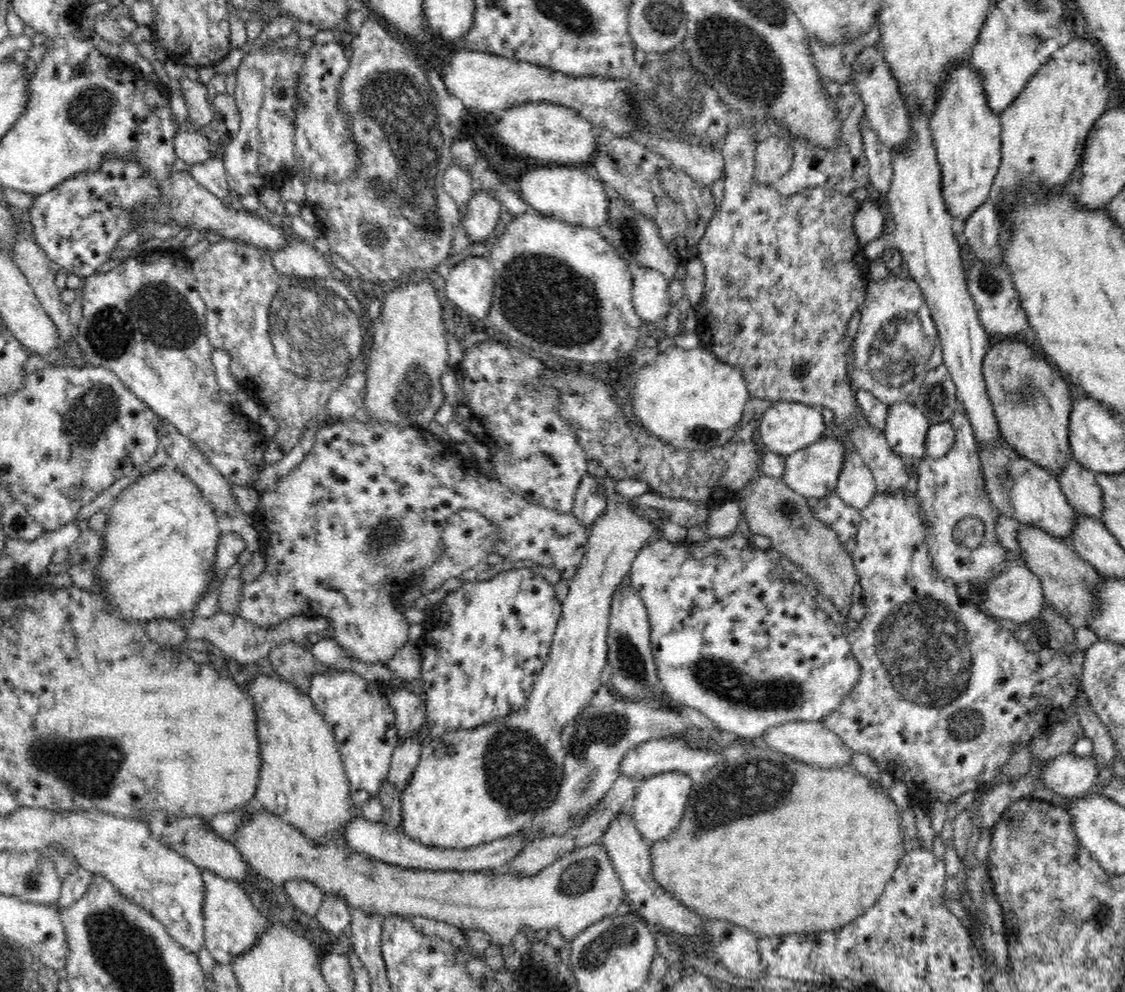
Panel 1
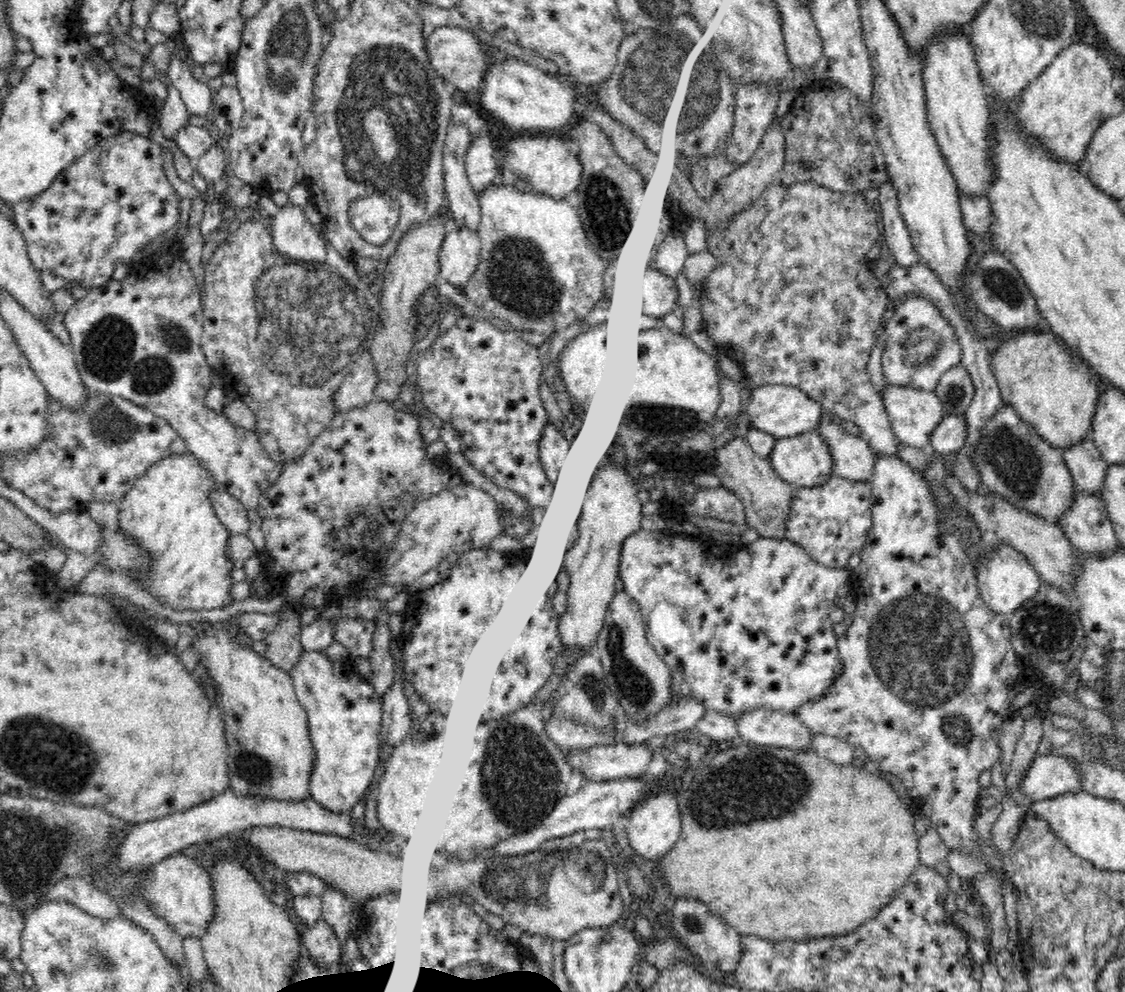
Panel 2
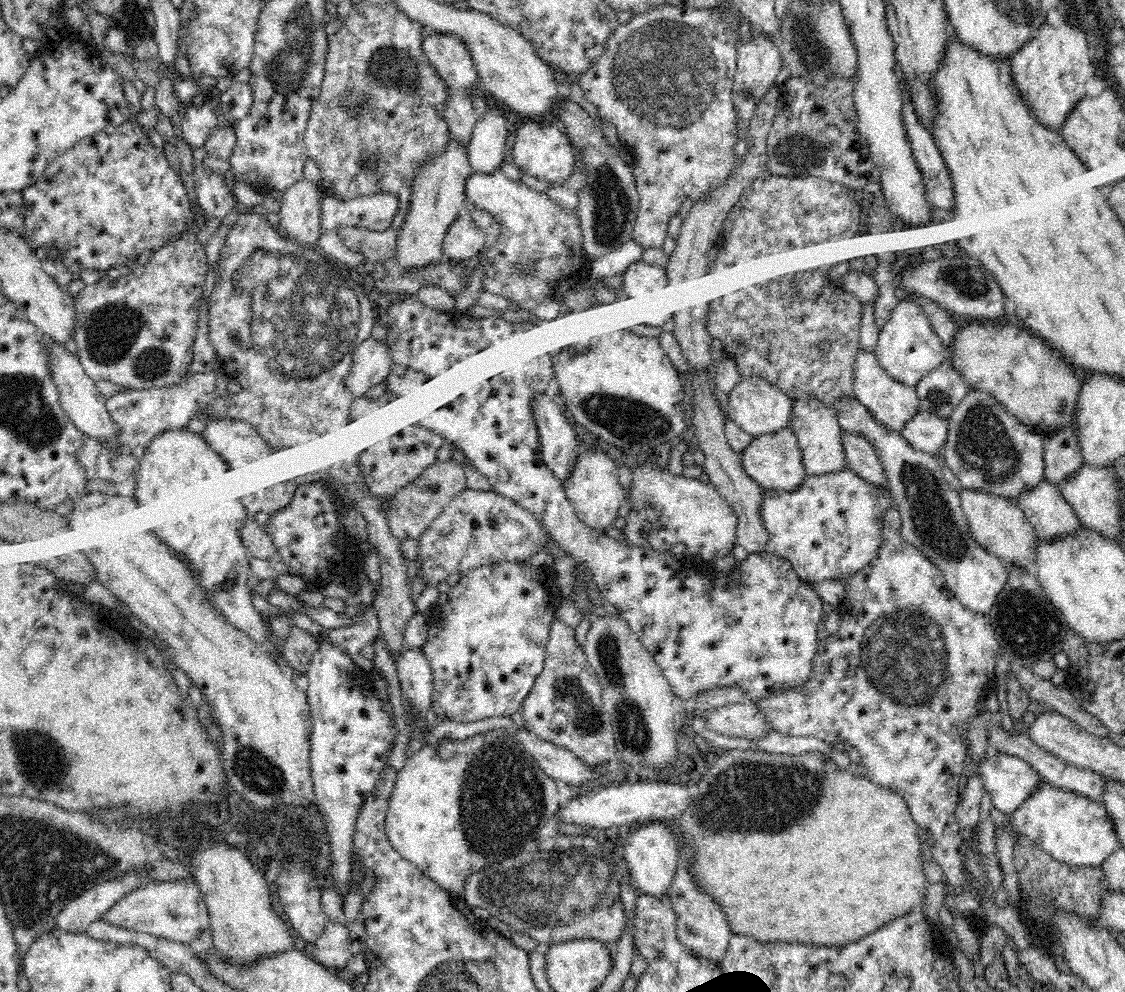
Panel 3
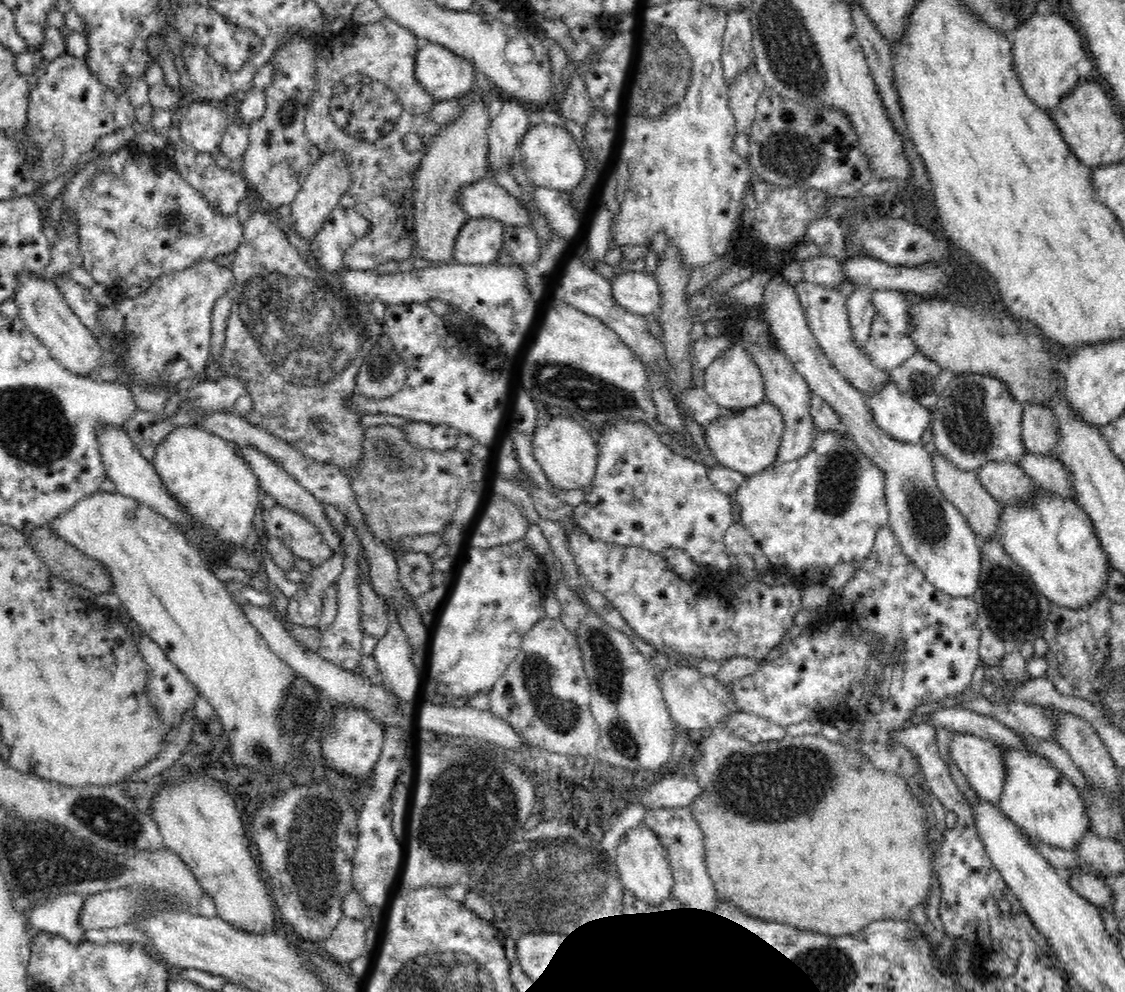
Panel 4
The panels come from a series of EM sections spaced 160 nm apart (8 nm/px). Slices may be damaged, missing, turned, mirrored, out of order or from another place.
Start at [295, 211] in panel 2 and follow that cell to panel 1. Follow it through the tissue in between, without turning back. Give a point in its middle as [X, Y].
[299, 261]

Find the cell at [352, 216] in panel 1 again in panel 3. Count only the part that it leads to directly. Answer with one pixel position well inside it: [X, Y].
[377, 57]

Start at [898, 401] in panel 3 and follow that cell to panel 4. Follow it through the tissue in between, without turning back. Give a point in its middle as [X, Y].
[826, 311]

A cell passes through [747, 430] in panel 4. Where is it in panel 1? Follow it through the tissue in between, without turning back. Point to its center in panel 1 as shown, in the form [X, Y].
[816, 472]

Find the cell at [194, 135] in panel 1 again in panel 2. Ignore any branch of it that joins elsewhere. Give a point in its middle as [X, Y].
[194, 141]

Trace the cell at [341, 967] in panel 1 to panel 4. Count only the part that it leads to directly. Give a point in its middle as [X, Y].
[348, 942]

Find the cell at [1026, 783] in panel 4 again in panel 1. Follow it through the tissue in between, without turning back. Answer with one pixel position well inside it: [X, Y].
[1115, 837]

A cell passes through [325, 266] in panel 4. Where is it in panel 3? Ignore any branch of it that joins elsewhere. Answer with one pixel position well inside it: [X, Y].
[377, 212]

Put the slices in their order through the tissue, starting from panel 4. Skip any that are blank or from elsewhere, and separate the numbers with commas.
4, 3, 2, 1

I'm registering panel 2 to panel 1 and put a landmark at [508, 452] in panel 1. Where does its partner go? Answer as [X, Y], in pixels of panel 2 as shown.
[484, 434]

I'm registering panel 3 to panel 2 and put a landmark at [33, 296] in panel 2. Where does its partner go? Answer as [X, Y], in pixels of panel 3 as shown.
[34, 286]

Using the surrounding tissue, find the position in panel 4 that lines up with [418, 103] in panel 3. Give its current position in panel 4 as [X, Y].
[432, 114]

